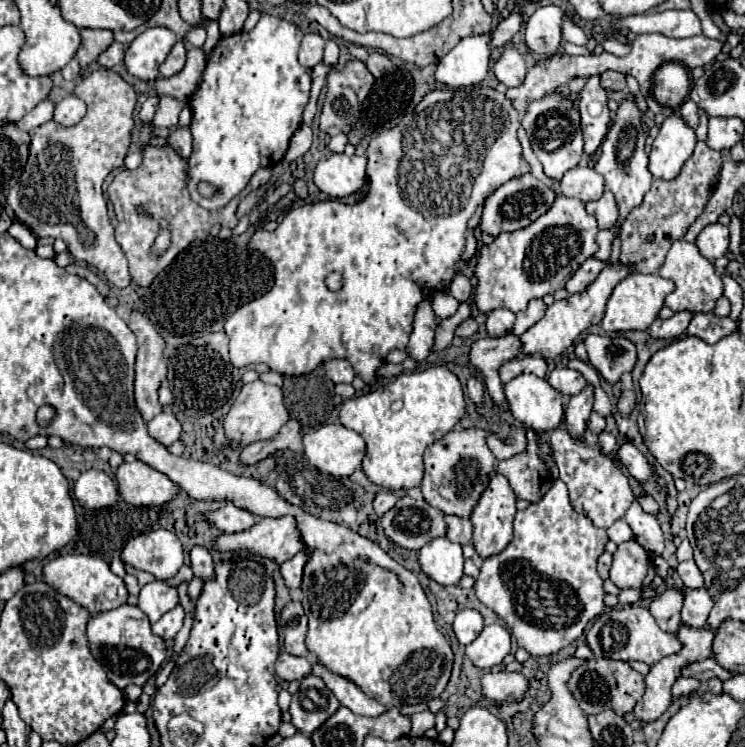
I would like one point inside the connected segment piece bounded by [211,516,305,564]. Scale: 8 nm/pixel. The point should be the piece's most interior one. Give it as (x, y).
(278, 539)

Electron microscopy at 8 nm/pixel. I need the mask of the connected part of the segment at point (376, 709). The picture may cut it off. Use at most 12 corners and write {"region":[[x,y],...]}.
{"region":[[315,662],[313,674],[323,676],[327,688],[361,716],[387,710],[363,694],[353,682]]}

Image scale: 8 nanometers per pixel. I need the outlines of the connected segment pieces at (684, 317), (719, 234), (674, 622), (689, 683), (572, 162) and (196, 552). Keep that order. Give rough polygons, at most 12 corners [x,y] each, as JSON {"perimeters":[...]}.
{"perimeters":[[[675,312],[669,320],[657,318],[649,334],[675,340],[685,334],[693,314]],[[709,224],[697,236],[699,252],[715,262],[729,252],[729,230]],[[679,588],[657,594],[649,612],[659,628],[675,634],[681,624]],[[679,678],[673,684],[673,698],[689,696],[701,688],[695,678]],[[573,138],[553,152],[533,142],[533,152],[545,176],[561,180],[579,164],[584,142]],[[207,548],[191,550],[191,566],[203,582],[215,578],[213,558]]]}

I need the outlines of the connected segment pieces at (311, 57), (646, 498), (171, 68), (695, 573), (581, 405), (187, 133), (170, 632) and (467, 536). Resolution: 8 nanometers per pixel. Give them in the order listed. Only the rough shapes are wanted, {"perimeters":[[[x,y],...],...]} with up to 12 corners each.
{"perimeters":[[[305,34],[299,62],[313,68],[323,60],[325,42],[319,34]],[[651,494],[637,496],[643,512],[657,516],[659,502]],[[177,40],[159,68],[163,78],[177,74],[187,56],[185,42]],[[693,560],[677,566],[689,588],[701,588],[703,576]],[[593,388],[571,396],[565,408],[565,426],[581,442],[587,418],[593,412]],[[189,126],[169,136],[169,146],[183,158],[191,156],[193,136]],[[181,606],[165,612],[151,628],[163,640],[175,638],[183,626]],[[445,516],[447,538],[457,544],[471,540],[471,520]]]}

